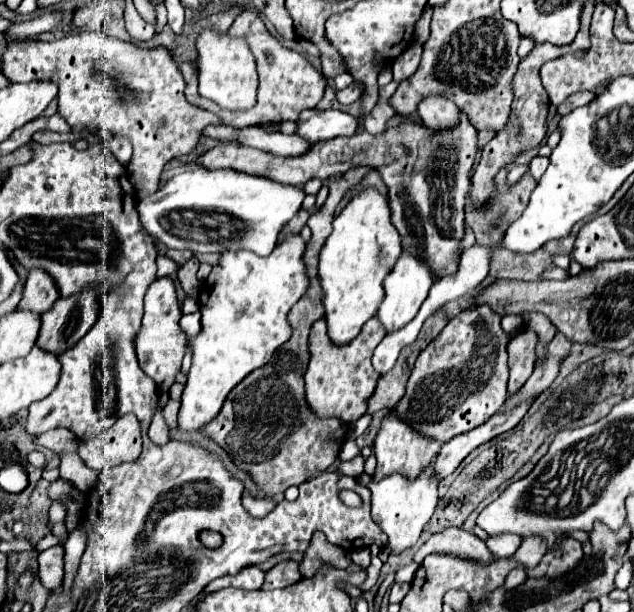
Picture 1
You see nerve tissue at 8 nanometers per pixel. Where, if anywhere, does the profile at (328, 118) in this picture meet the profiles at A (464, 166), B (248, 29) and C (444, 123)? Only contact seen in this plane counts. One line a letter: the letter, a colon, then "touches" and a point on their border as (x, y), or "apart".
A: touches (333, 138)
B: touches (302, 110)
C: apart

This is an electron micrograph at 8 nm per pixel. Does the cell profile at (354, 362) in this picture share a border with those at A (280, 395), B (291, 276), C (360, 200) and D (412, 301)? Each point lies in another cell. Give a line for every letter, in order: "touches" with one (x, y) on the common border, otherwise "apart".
A: touches (304, 382)
B: apart
C: touches (350, 340)
D: touches (381, 324)

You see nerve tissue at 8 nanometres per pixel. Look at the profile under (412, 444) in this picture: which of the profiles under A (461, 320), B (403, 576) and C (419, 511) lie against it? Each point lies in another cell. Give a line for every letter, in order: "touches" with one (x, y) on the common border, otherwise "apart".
A: touches (413, 429)
B: apart
C: touches (402, 475)

